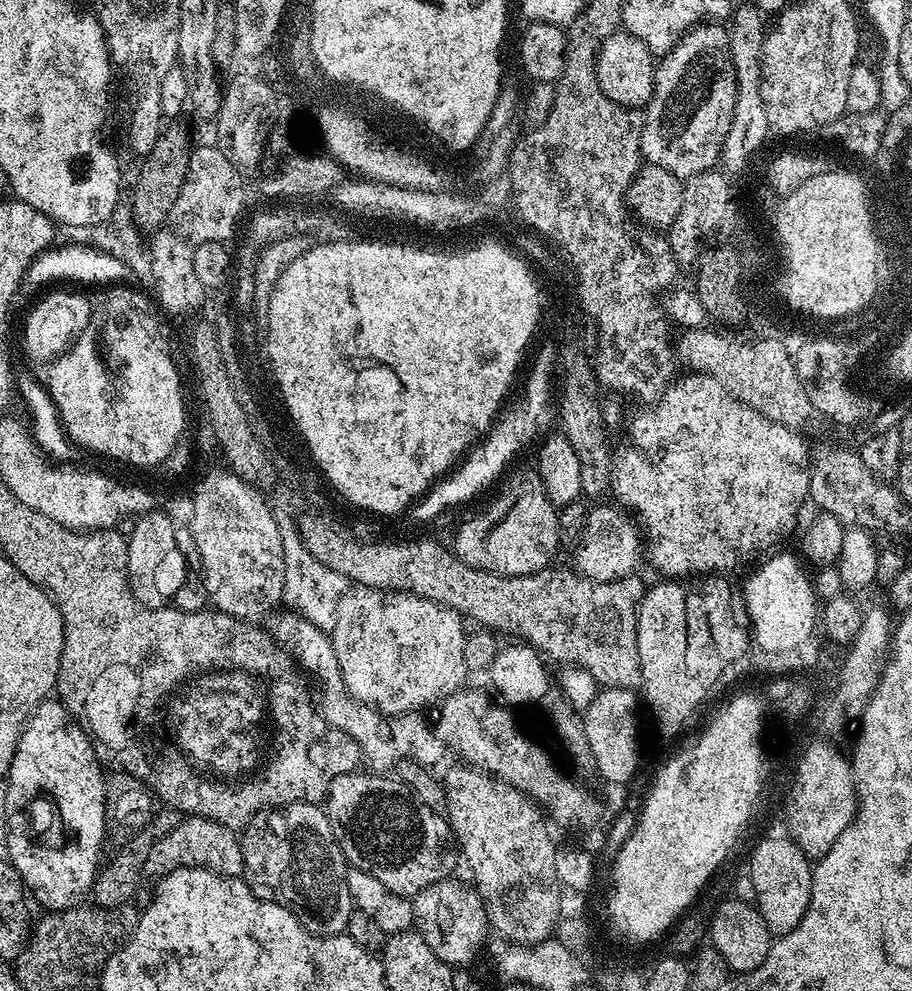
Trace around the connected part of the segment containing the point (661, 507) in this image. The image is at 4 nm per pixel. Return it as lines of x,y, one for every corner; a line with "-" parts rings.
703,374
681,375
672,381
664,393
656,399
656,403
645,407
628,424
628,441
615,449
612,458
612,480
610,496
621,509
627,510
634,517
643,539
646,541
646,560
653,564
664,578
700,578
705,574
720,574
728,572
747,560
763,557
771,553
796,528
796,515
800,507
808,500
808,478
810,475
810,448
803,440
801,433
794,428
787,428
743,404
734,398
712,376

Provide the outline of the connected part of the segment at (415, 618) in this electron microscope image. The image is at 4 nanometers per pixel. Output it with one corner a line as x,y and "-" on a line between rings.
349,586
338,602
330,629
346,690
358,702
377,708
383,716
407,716
419,713
427,704
435,705
445,693
457,691
470,671
463,623
459,612
411,592

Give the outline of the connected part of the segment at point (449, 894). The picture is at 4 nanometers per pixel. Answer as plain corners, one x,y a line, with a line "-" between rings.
456,878
440,880
434,886
426,886
426,890
418,890
418,894
411,897
411,902
415,931
426,938
426,946
430,946
430,950
434,950
446,965
470,963
479,954
484,939
490,936
488,915
479,891
459,884

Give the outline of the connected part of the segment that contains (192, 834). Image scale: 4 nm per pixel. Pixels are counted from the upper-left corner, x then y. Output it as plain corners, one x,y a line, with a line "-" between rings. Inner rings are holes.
206,814
185,815
178,822
178,826
170,830
170,834
154,842
148,855
147,875
159,878
183,868
205,868
208,872
217,872
220,876
243,877
244,859
240,842
241,837
233,829
218,823
217,820
211,820

